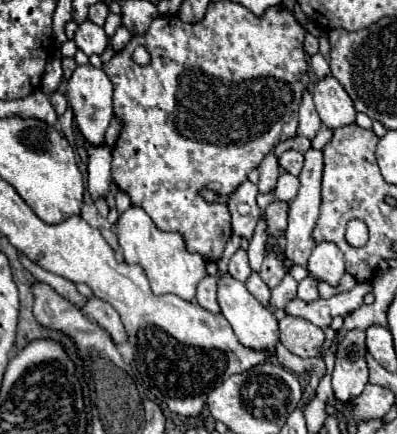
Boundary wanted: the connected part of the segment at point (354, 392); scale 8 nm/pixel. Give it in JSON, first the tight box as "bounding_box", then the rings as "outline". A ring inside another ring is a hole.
{"bounding_box":[331,330,369,402],"outline":[[[349,330],[337,346],[335,370],[331,374],[335,396],[341,402],[349,402],[351,396],[359,396],[363,392],[365,382],[369,380],[365,354],[365,330]]]}

